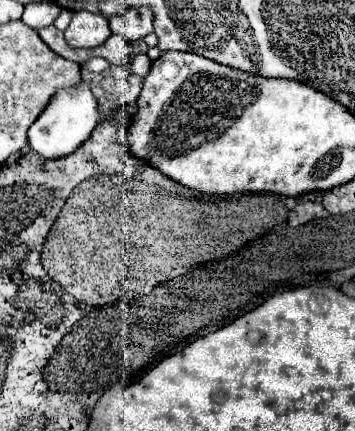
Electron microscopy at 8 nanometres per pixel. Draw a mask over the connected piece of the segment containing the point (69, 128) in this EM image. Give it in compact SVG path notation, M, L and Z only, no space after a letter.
M81 82L81 84L77 84L77 88L63 88L61 92L57 92L57 96L53 96L51 104L45 106L45 112L41 112L41 116L29 128L29 132L27 132L29 146L37 154L41 154L43 158L49 158L49 160L67 156L67 154L75 152L89 138L91 130L97 126L97 120L99 120L97 100L91 94L89 82Z

